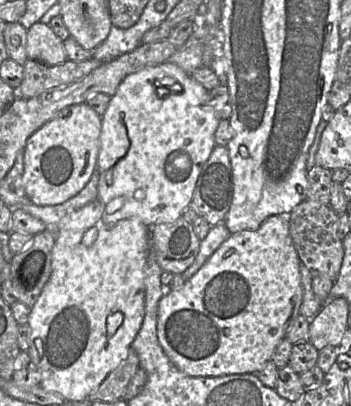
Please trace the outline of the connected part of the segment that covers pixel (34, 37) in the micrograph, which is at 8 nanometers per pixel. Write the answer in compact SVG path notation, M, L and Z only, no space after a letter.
M34 23L27 30L26 53L29 59L54 66L67 61L63 41L48 24Z

